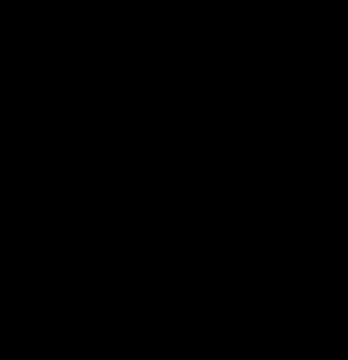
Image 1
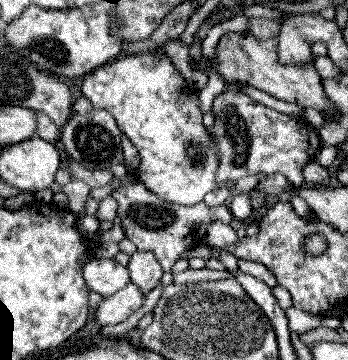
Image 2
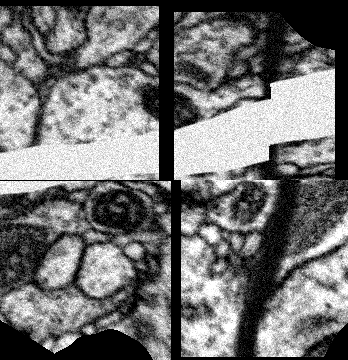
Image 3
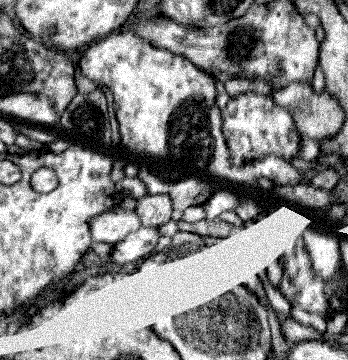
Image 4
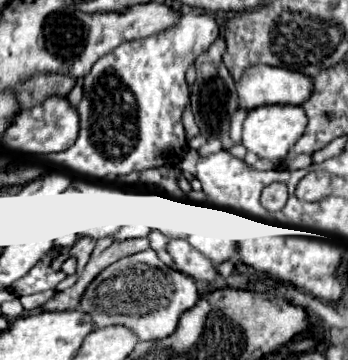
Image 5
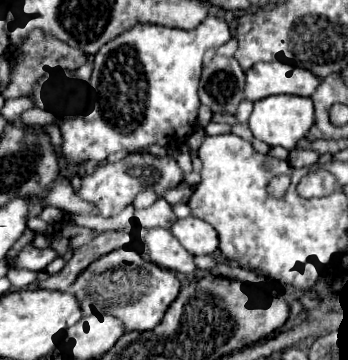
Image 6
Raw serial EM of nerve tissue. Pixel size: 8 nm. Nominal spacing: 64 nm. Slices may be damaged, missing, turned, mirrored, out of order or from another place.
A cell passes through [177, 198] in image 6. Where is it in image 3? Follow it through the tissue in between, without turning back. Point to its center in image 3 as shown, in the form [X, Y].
[253, 244]

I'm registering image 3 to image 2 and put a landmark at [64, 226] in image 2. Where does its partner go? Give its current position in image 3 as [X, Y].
[193, 291]

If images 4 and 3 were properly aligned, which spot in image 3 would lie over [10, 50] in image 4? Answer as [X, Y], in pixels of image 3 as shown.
[9, 236]

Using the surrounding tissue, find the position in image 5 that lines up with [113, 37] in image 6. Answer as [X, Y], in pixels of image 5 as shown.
[96, 56]

